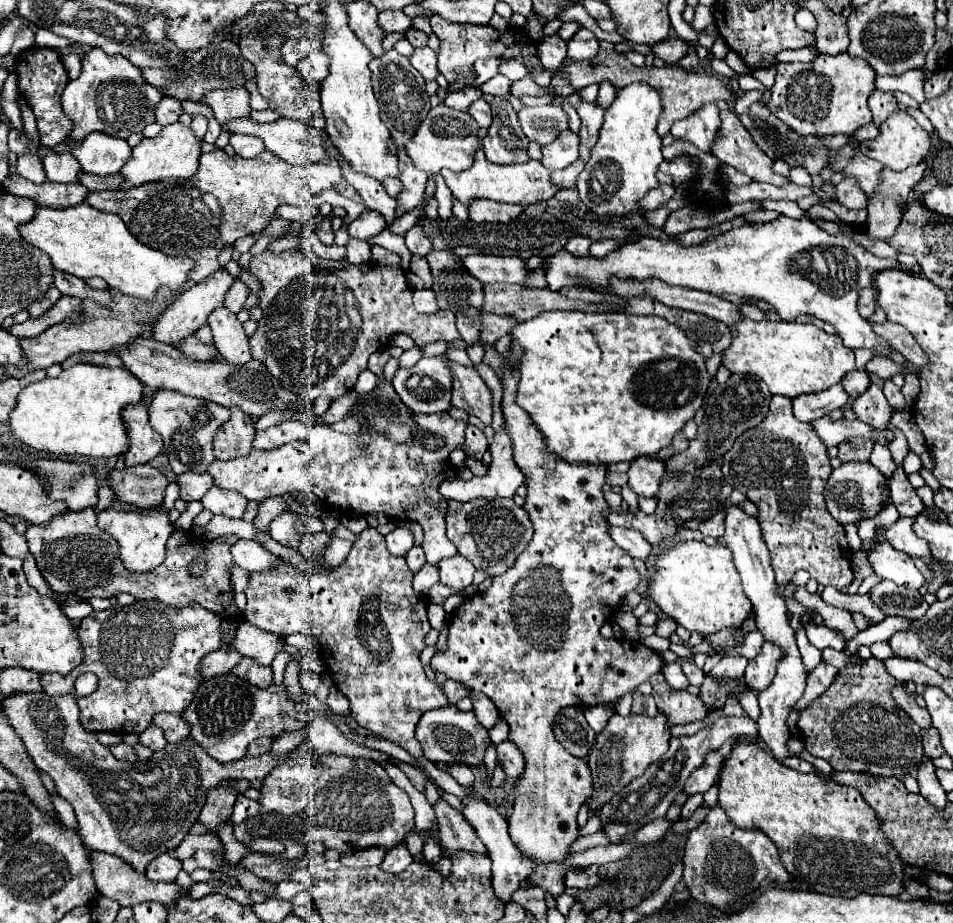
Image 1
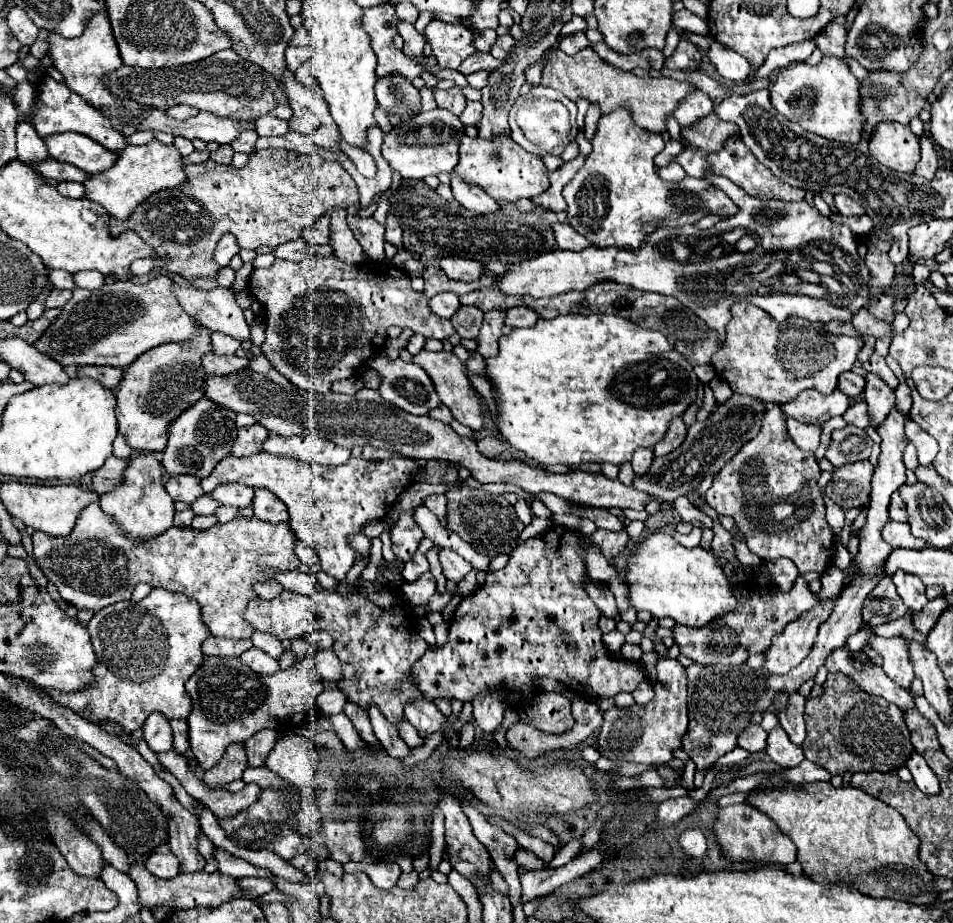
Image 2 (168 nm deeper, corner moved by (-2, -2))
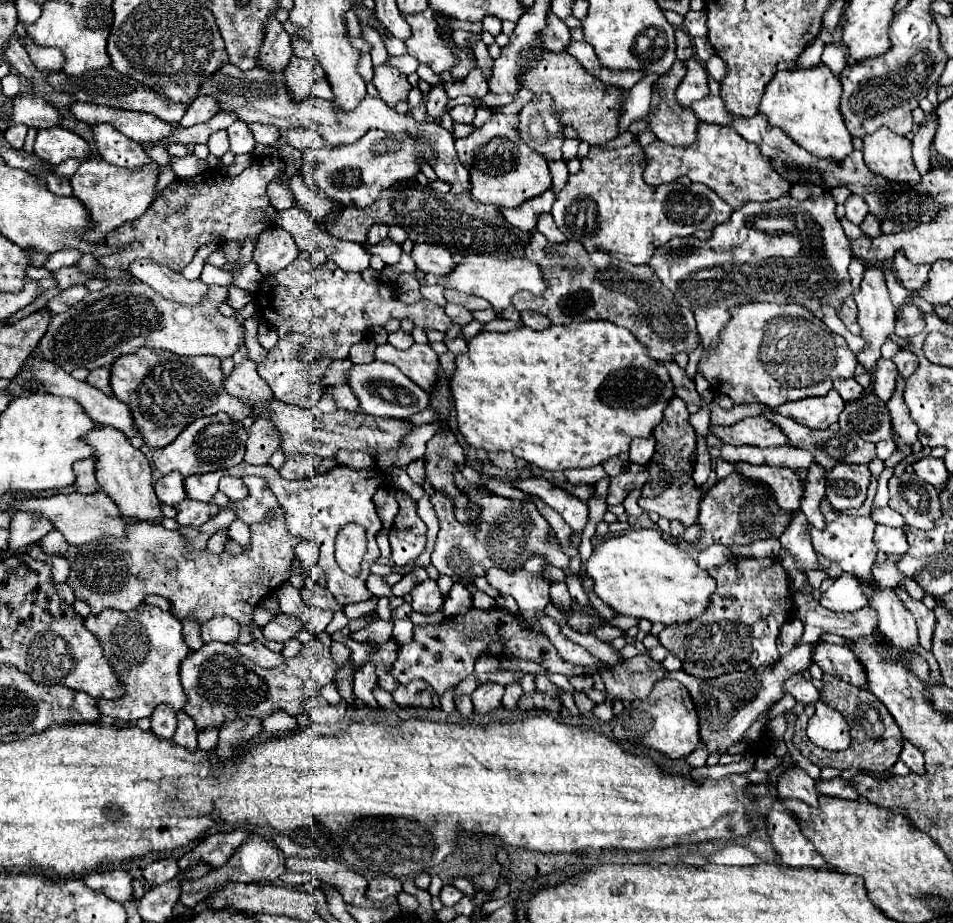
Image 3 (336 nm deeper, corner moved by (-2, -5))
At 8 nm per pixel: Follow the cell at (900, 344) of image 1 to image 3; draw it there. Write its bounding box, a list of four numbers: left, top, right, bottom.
[837,297,861,335]

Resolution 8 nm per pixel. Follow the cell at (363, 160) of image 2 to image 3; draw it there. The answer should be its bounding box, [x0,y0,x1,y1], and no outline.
[281,127,327,153]

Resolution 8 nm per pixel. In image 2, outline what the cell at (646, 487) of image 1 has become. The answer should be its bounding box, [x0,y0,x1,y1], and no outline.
[631,448,653,474]

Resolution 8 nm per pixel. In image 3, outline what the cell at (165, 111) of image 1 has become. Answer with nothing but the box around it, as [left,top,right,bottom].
[179,97,219,127]

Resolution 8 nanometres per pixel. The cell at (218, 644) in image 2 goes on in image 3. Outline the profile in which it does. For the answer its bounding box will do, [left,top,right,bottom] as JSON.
[201,617,239,645]

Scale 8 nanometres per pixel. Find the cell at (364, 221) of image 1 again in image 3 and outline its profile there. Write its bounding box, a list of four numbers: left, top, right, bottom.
[367,225,387,245]

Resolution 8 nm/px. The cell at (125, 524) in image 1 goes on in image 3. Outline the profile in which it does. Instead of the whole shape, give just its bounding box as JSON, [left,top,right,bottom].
[83,427,163,523]

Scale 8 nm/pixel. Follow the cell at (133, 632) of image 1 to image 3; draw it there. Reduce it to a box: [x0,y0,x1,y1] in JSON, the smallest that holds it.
[85,605,189,723]

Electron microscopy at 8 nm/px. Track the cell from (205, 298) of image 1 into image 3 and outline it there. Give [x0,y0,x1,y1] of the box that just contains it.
[111,349,253,449]

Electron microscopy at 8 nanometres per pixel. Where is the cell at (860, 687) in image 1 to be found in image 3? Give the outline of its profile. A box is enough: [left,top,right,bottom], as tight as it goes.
[793,675,903,771]

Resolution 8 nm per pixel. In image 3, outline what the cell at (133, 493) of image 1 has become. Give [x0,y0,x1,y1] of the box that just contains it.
[75,457,101,493]

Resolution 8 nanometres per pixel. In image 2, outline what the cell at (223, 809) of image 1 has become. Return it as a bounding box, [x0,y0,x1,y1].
[203,744,247,788]

